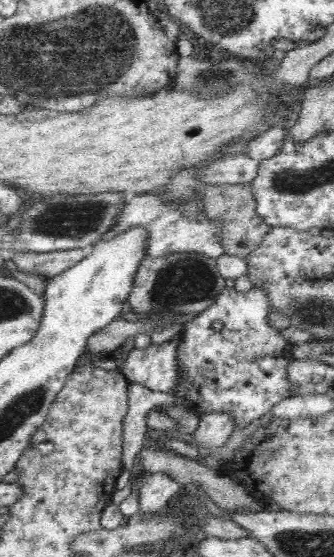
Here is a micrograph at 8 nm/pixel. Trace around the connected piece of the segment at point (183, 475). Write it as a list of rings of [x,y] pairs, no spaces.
[[[146,445],[141,449],[138,459],[144,473],[163,471],[171,474],[171,478],[175,478],[184,486],[195,485],[209,493],[209,497],[216,502],[217,506],[224,509],[226,513],[239,513],[239,511],[242,511],[242,513],[245,513],[245,511],[248,511],[248,513],[263,513],[263,511],[268,510],[267,505],[256,500],[245,486],[234,483],[230,477],[217,475],[217,471],[205,463],[191,460],[186,456],[173,452],[169,448]]]

